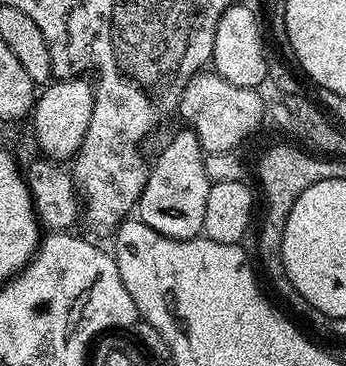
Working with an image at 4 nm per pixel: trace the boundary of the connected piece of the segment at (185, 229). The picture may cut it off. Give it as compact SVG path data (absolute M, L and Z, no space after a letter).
M192 132L178 134L152 162L144 192L138 197L136 217L169 238L196 238L204 228L204 208L208 205L211 181L205 171L206 151Z

